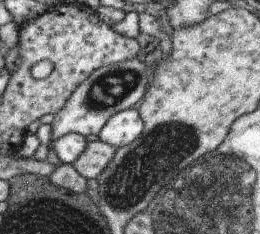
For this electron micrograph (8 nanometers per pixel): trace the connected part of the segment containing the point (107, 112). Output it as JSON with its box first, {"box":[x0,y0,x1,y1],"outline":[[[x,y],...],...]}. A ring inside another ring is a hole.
{"box":[46,57,152,148],"outline":[[[137,57],[118,61],[117,63],[107,64],[100,68],[94,69],[91,73],[82,79],[81,83],[73,90],[73,93],[68,97],[68,100],[64,103],[64,106],[53,114],[52,122],[49,124],[52,130],[52,135],[49,143],[46,145],[49,148],[49,144],[59,136],[66,133],[78,133],[85,137],[87,134],[97,134],[102,128],[102,125],[112,116],[114,113],[120,112],[124,109],[130,109],[130,106],[134,102],[141,100],[146,87],[151,81],[152,67],[148,67],[146,62]]]}

